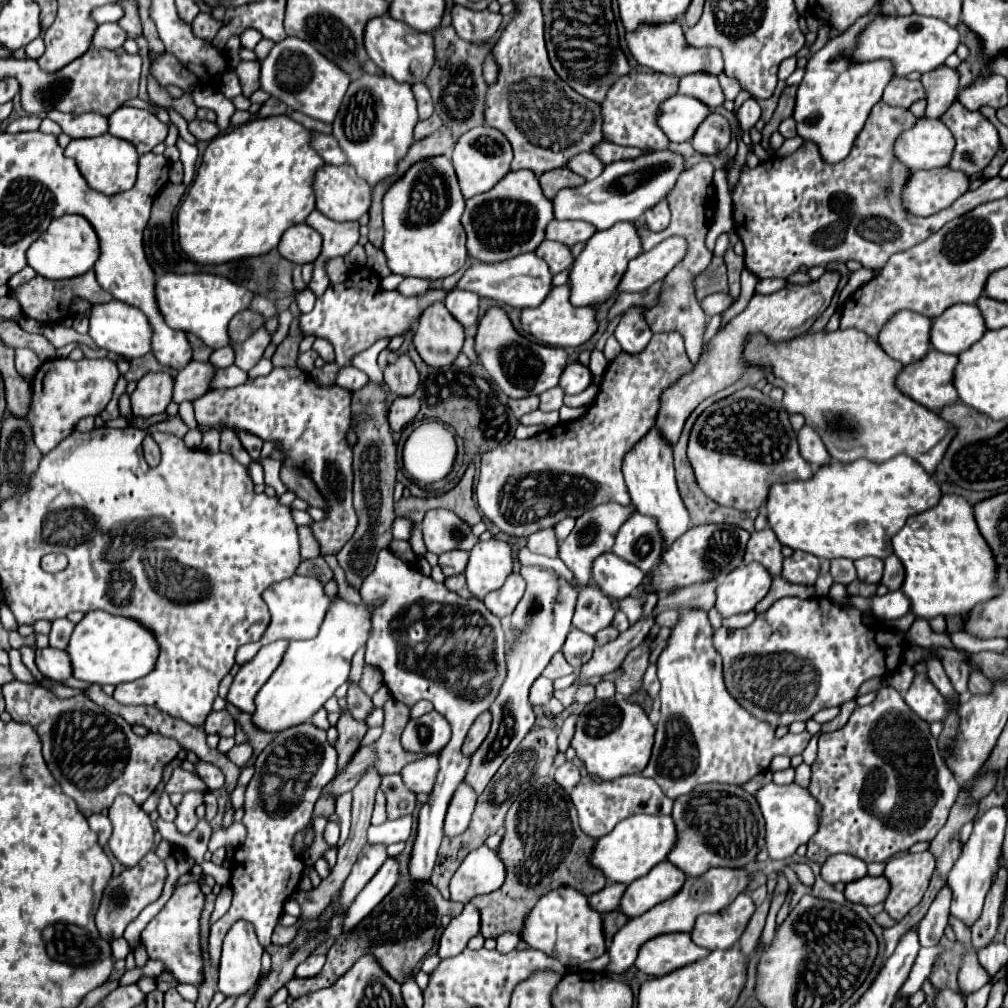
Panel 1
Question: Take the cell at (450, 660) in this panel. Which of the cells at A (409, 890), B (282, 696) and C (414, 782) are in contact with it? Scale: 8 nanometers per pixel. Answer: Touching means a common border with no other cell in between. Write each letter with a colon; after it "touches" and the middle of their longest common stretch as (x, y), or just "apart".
A: touches (418, 882)
B: touches (369, 620)
C: touches (436, 774)

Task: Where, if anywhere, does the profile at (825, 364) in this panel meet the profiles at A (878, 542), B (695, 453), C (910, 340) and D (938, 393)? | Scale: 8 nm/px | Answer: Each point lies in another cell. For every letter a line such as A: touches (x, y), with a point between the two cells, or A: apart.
A: touches (885, 461)
B: touches (785, 407)
C: touches (887, 353)
D: touches (910, 396)

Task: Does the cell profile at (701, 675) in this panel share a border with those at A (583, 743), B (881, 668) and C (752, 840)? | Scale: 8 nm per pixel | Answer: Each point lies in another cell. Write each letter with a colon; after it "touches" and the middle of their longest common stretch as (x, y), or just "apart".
A: touches (651, 750)
B: touches (729, 692)
C: touches (706, 784)

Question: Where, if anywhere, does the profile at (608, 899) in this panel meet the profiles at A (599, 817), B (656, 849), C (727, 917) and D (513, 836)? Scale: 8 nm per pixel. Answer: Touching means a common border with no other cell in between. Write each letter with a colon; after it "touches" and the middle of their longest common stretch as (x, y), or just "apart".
A: apart
B: touches (617, 882)
C: apart
D: touches (599, 891)

